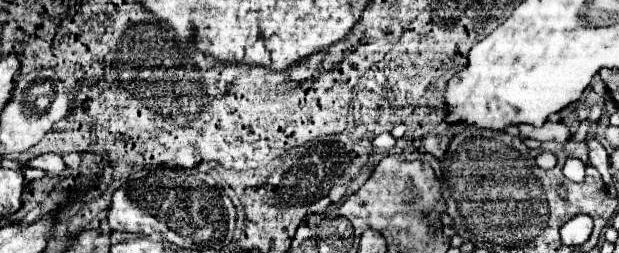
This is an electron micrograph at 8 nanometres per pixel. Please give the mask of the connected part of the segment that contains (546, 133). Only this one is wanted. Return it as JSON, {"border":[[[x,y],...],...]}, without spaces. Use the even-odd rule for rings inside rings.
{"border":[[[546,121],[542,127],[532,127],[532,125],[518,125],[520,135],[528,137],[528,139],[536,139],[536,141],[556,141],[556,143],[564,143],[570,139],[570,131],[568,127],[558,121]]]}

